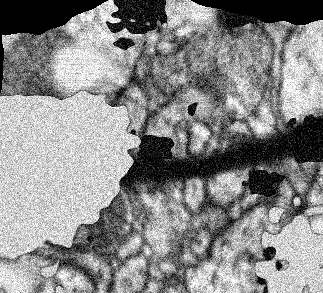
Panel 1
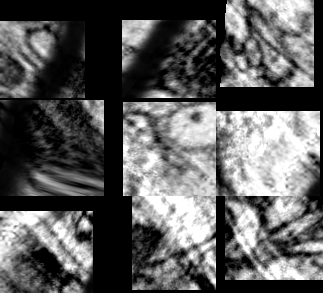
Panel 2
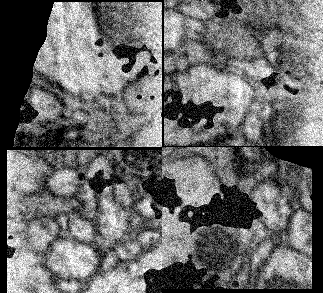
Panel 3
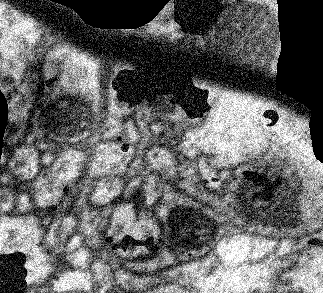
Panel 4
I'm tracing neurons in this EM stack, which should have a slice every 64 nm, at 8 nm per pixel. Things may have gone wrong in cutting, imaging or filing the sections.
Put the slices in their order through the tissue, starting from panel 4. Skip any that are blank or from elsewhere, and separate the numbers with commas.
4, 2, 1, 3

